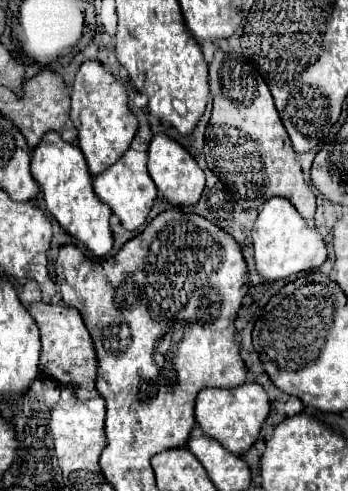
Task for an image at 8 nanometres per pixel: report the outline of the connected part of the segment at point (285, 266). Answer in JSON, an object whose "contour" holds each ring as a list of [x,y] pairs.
{"contour":[[[271,197],[253,225],[253,247],[259,275],[267,279],[285,279],[297,273],[309,273],[327,261],[327,245],[313,219],[303,219],[285,197]]]}

